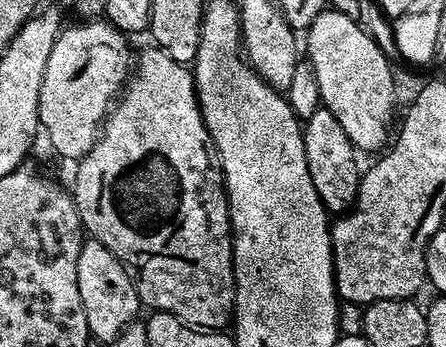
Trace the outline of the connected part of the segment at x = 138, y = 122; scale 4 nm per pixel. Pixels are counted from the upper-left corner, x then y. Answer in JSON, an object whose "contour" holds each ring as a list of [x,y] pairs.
{"contour":[[[149,47],[144,49],[134,61],[134,72],[129,76],[114,108],[109,112],[103,126],[102,135],[96,141],[96,146],[79,158],[76,169],[76,189],[74,196],[80,222],[90,234],[91,240],[100,241],[116,258],[123,261],[125,266],[134,274],[136,294],[149,310],[158,313],[169,313],[179,321],[185,321],[205,331],[220,331],[224,324],[231,322],[236,307],[236,280],[232,270],[232,223],[228,220],[228,191],[224,187],[224,172],[216,154],[210,131],[204,125],[204,116],[200,110],[200,101],[196,98],[196,79],[189,66],[170,59],[160,49]]]}

